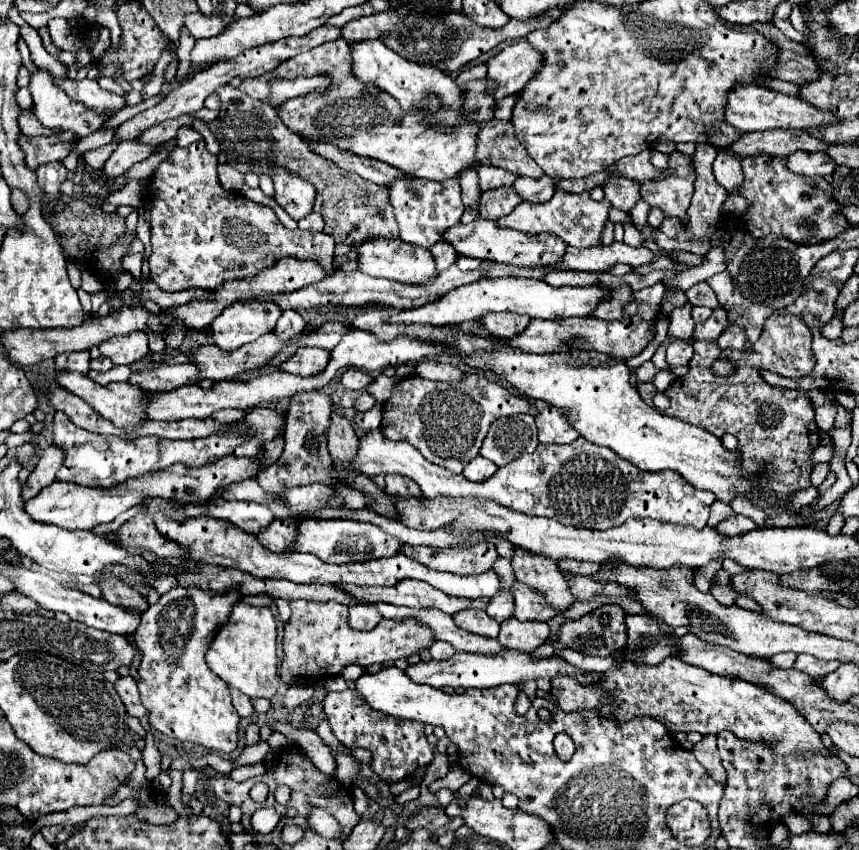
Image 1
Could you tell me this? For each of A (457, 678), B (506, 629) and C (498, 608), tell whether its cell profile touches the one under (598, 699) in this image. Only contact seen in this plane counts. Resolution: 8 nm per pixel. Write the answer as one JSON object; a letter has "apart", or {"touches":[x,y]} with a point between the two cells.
{"A":{"touches":[577,677]},"B":"apart","C":"apart"}

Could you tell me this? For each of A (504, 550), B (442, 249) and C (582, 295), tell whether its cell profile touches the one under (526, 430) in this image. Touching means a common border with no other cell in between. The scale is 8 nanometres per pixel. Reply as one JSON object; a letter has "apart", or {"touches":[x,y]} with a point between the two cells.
{"A":"apart","B":"apart","C":"apart"}

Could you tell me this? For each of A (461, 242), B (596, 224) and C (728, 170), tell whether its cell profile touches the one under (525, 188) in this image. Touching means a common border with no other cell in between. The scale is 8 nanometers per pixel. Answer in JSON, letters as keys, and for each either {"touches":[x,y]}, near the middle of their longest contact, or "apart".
{"A":"apart","B":{"touches":[540,202]},"C":"apart"}

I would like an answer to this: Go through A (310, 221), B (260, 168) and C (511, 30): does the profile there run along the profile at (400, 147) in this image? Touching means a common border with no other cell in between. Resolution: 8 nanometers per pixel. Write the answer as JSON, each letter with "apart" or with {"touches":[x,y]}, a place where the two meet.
{"A":"apart","B":{"touches":[289,127]},"C":{"touches":[346,40]}}

